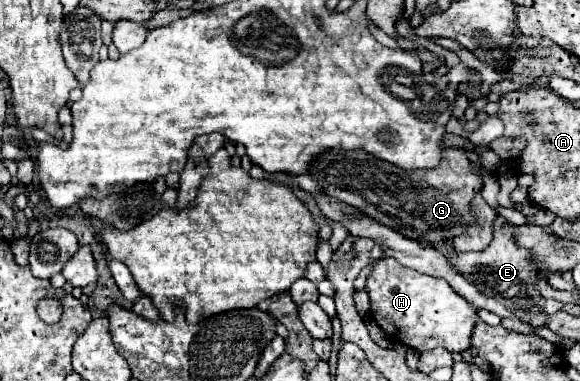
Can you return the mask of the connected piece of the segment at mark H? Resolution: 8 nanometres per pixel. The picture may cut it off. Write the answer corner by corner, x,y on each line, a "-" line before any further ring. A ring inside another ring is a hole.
382,257
372,263
366,289
372,305
370,311
374,313
372,319
392,341
398,339
416,351
444,347
450,353
462,353
470,347
470,335
478,321
476,309
444,279
404,267
394,257

